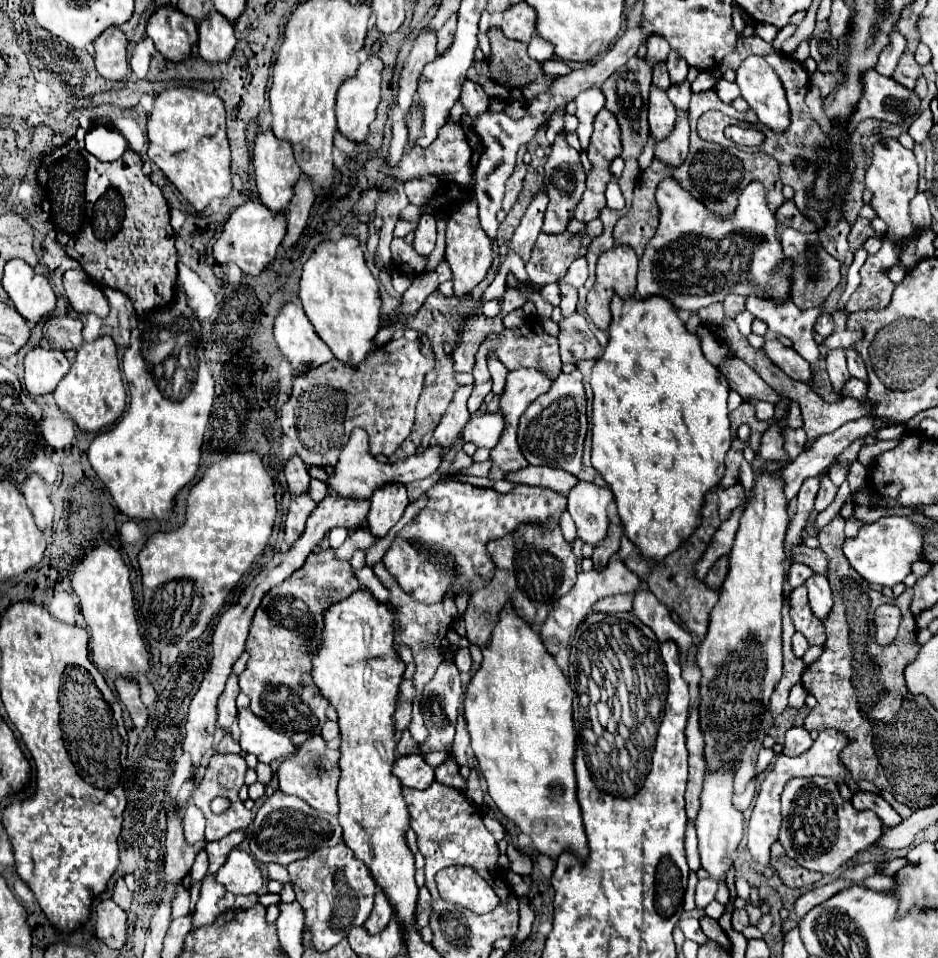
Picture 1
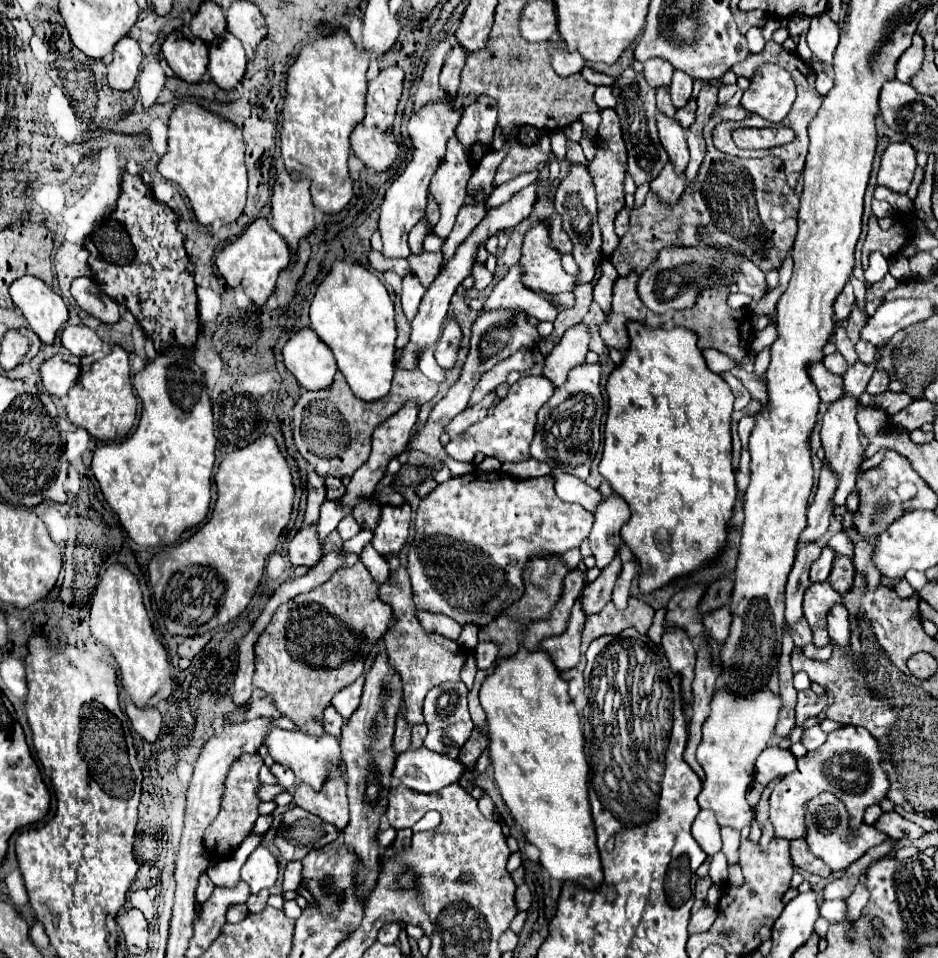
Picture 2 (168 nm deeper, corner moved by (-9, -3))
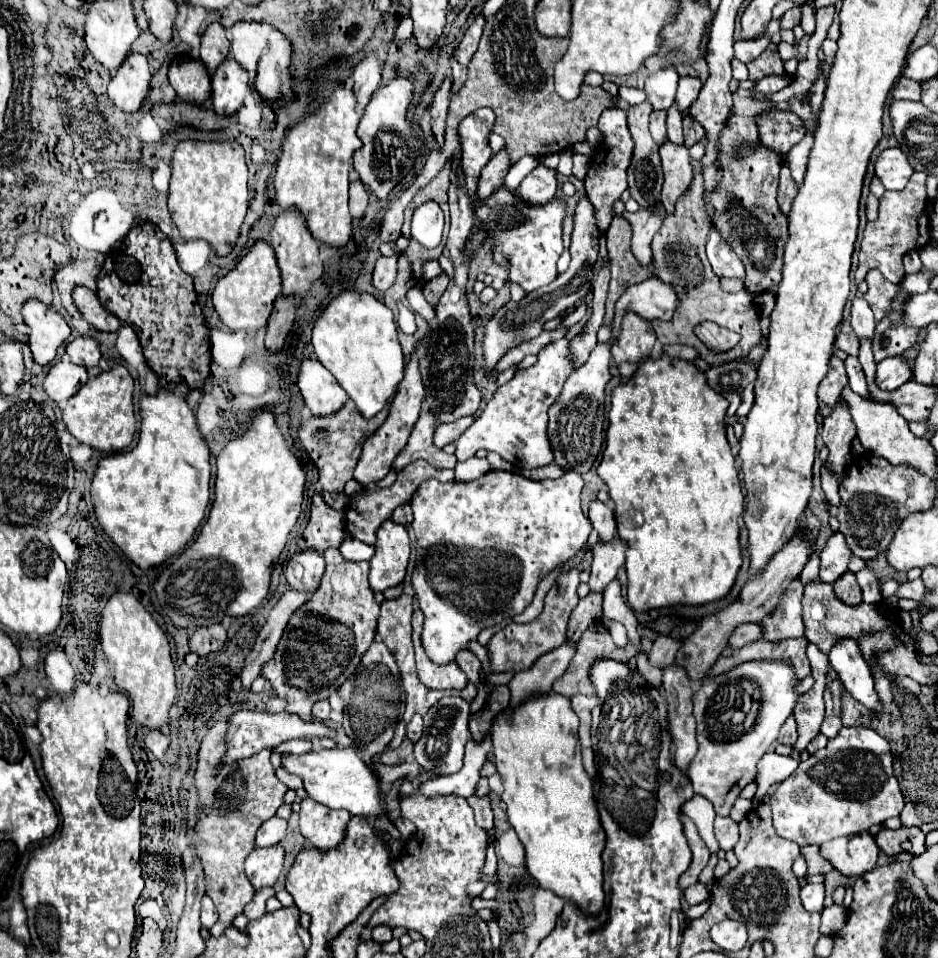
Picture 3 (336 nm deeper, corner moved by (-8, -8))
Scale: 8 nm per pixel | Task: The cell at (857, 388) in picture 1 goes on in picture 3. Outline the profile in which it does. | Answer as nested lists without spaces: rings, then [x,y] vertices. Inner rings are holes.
[[[903,356],[885,358],[877,364],[877,386],[881,390],[895,390],[913,378],[913,370]]]

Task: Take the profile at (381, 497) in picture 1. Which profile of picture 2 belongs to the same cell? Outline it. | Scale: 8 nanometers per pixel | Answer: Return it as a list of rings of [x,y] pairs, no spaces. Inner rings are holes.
[[[404,503],[400,507],[394,505],[382,505],[382,517],[374,531],[372,547],[380,555],[398,553],[408,537],[408,525],[410,525],[410,505]]]

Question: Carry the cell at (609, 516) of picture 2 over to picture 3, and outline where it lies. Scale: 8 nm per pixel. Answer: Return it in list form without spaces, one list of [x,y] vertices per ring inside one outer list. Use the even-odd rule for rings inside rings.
[[[615,538],[609,544],[595,544],[593,546],[593,568],[589,578],[591,592],[603,592],[605,586],[615,578],[619,566],[625,562],[627,546],[623,540]]]

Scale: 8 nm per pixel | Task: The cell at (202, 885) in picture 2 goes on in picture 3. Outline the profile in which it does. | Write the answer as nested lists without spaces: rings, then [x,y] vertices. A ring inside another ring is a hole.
[[[205,896],[203,898],[203,906],[201,906],[201,924],[205,928],[211,928],[215,922],[217,922],[217,910],[215,910],[211,898]]]

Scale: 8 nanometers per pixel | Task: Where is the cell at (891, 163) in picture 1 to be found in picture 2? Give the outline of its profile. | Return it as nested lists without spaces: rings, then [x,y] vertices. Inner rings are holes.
[[[890,143],[882,155],[878,185],[896,193],[908,193],[916,171],[916,151],[910,143]]]

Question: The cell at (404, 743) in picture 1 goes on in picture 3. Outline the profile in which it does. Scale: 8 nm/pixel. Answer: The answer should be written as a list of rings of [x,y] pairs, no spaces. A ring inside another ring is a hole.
[[[415,714],[415,716],[407,722],[407,738],[415,742],[415,740],[421,738],[421,734],[423,734],[423,718],[421,718],[421,714]]]

